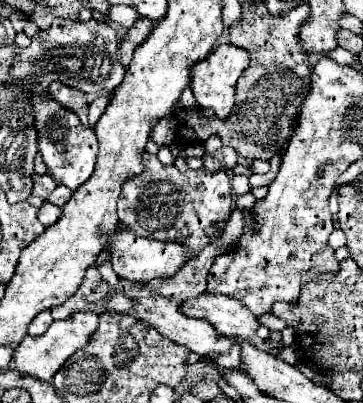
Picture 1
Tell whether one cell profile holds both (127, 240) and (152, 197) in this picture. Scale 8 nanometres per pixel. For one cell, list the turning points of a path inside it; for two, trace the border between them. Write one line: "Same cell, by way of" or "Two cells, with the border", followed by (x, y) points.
Two cells, with the border (120, 226), (128, 227), (132, 232), (141, 237), (159, 240), (160, 242), (177, 242), (186, 246), (194, 255)

